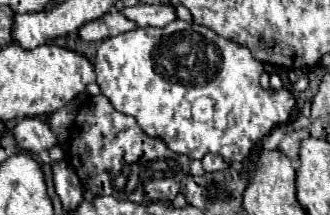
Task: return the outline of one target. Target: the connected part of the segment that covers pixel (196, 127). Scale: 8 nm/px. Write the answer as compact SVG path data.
M178 18L164 28L136 28L132 32L106 38L96 52L94 70L96 84L118 112L134 116L148 136L164 140L170 150L198 160L204 154L214 154L222 156L228 164L242 162L274 126L290 118L296 104L290 92L268 94L260 88L258 80L264 72L264 64L256 62L246 46L226 40L206 26Z

